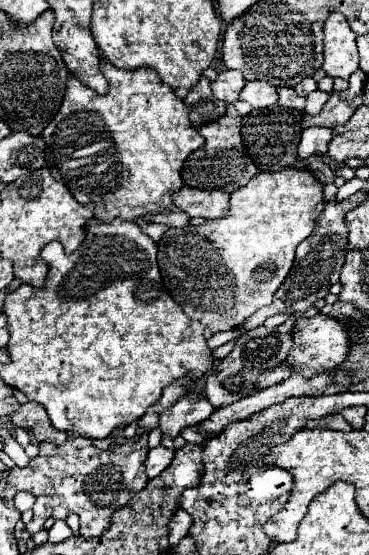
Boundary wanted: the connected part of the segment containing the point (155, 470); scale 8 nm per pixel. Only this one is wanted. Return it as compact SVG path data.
M165 446L151 448L149 454L147 454L147 462L145 462L147 478L159 476L171 464L171 458L173 458L173 450L167 450Z

